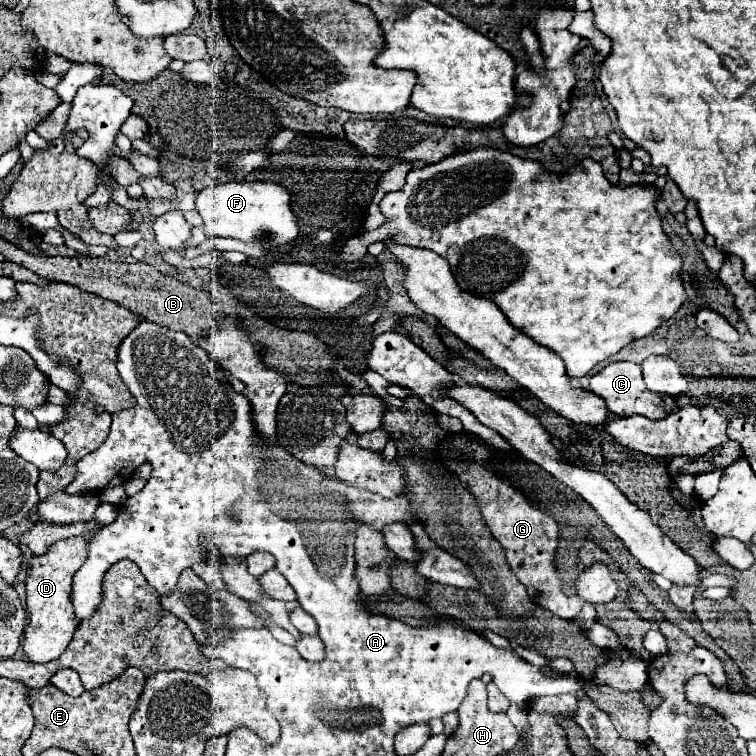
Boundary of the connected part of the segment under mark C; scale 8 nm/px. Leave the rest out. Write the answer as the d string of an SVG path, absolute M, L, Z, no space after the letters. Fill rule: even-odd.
M610 363L608 367L604 367L602 371L598 371L596 375L590 377L590 391L600 395L608 409L618 415L618 417L632 417L632 415L642 415L648 419L662 419L666 415L670 415L676 409L676 401L674 397L668 395L658 395L646 389L644 381L642 381L642 371L636 363Z

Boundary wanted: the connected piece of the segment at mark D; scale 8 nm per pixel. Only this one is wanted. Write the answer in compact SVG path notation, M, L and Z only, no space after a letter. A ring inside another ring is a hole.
M72 537L50 545L44 555L32 555L26 571L26 607L30 623L24 629L24 655L34 663L47 663L60 657L72 641L78 625L70 601L72 577L88 555L88 537Z

